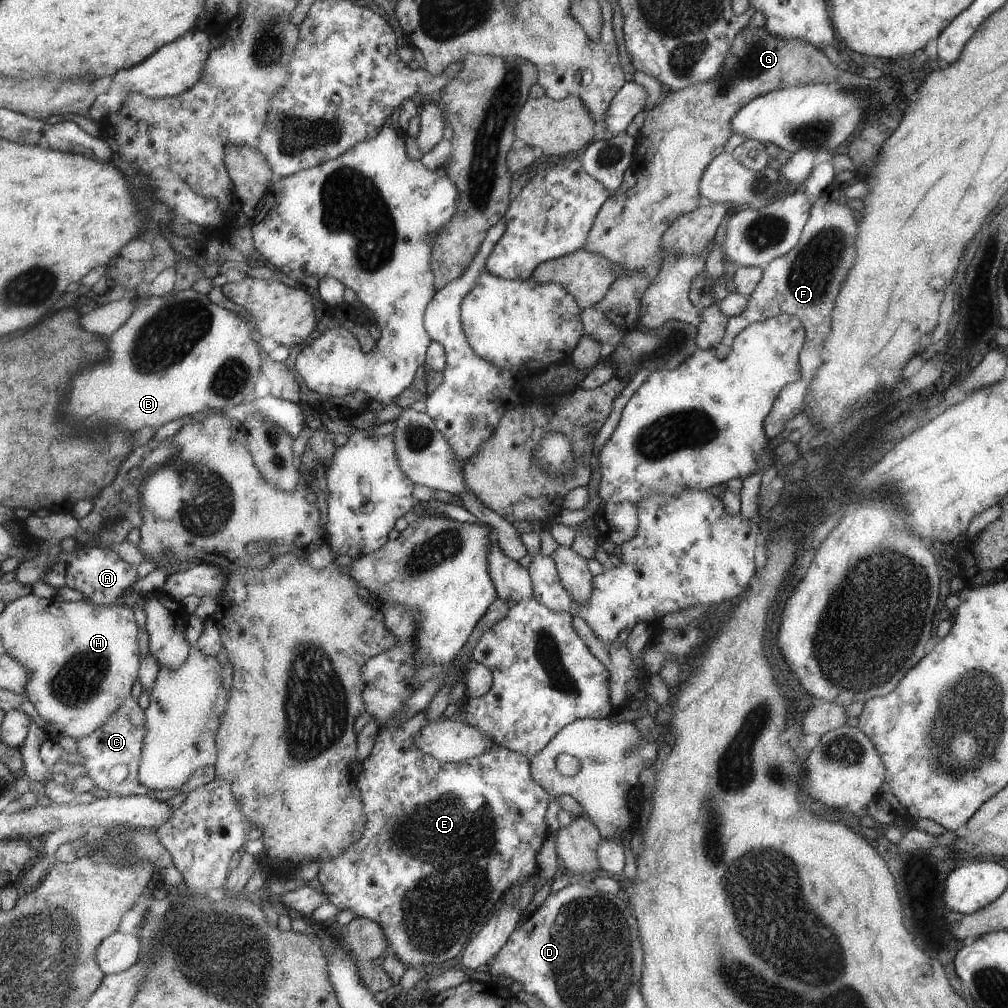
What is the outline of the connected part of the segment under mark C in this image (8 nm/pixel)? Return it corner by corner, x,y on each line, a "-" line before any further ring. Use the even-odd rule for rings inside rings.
128,696
125,702
118,708
109,720
100,726
94,733
80,738
77,743
77,755
79,763
84,765
87,770
87,776
91,778
99,788
113,792
121,797
129,795
149,795
164,801
179,793
188,793
194,788
203,786
211,782
215,776
215,768
199,767
178,786
169,790
153,790
142,785
139,781
140,754
144,740
146,728
144,727
144,710
137,705
135,699

